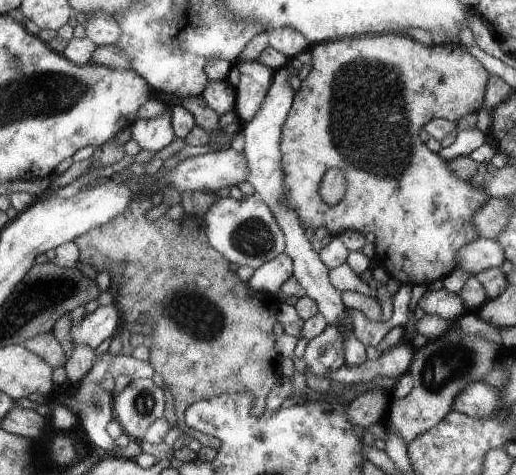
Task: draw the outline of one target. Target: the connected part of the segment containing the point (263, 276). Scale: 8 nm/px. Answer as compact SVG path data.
M283 252L279 257L275 257L254 270L247 285L259 293L277 295L281 285L292 276L293 264L292 259Z

